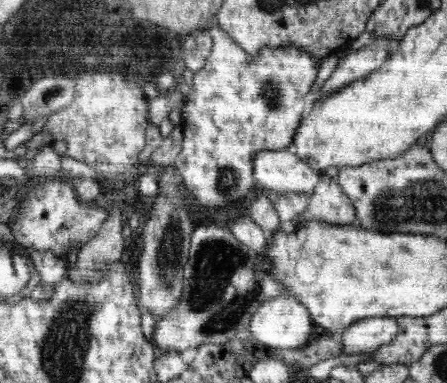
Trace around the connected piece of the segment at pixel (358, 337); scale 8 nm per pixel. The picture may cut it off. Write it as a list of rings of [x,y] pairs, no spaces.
[[[369,317],[361,320],[354,320],[341,334],[335,335],[334,340],[339,340],[343,353],[354,355],[376,351],[381,345],[390,343],[398,333],[397,317]]]

